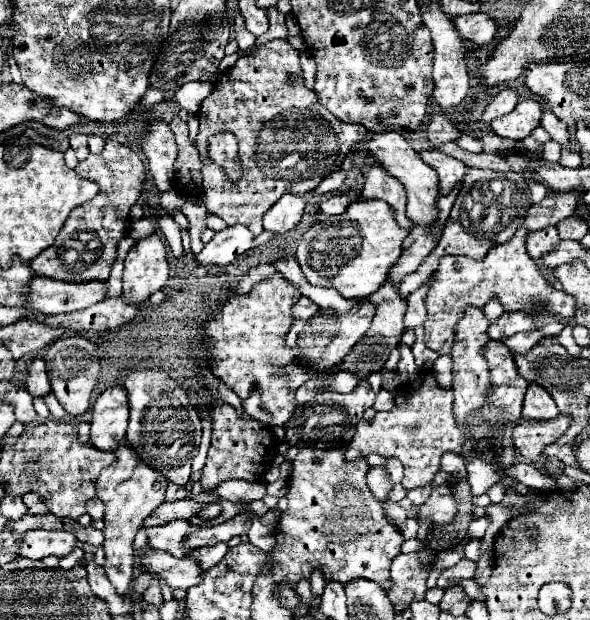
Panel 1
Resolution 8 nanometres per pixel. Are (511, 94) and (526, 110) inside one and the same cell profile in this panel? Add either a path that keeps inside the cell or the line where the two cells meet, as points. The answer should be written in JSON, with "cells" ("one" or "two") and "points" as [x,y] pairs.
{"cells":"two","points":[[490,125],[493,119],[498,119],[503,117],[503,115],[511,113],[520,102]]}

